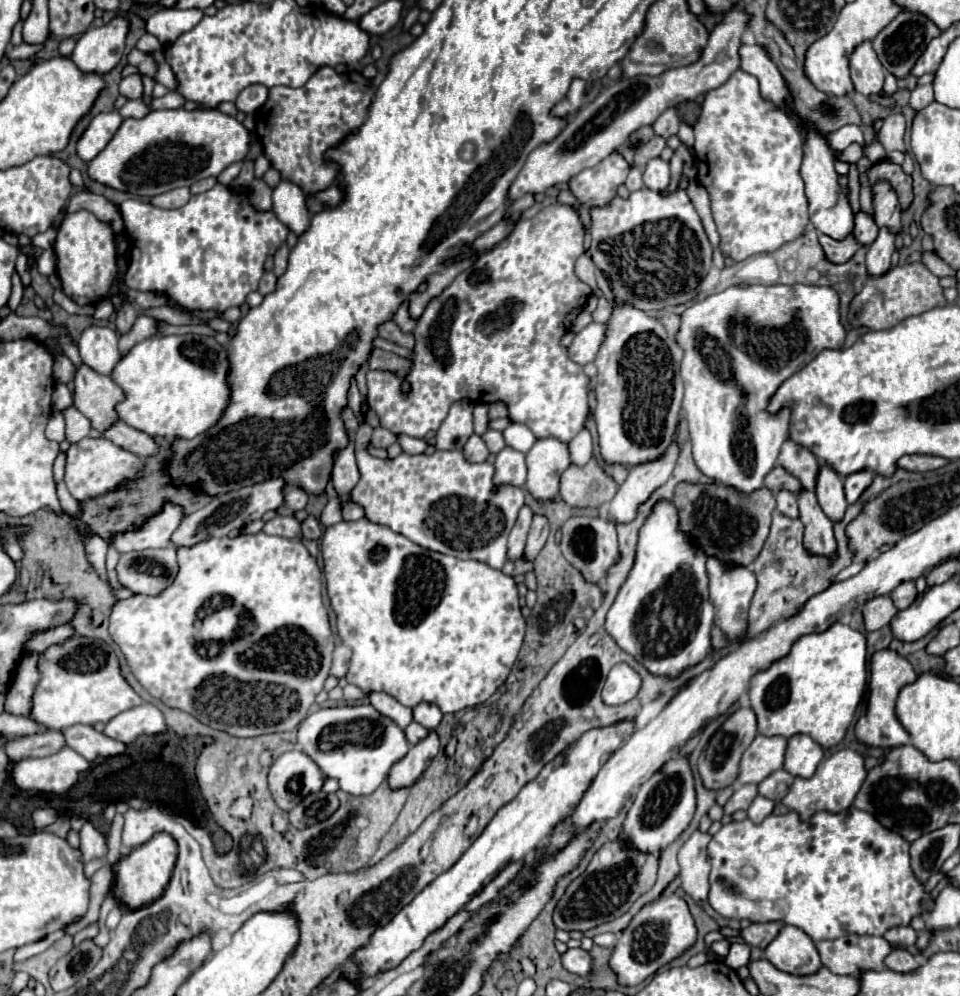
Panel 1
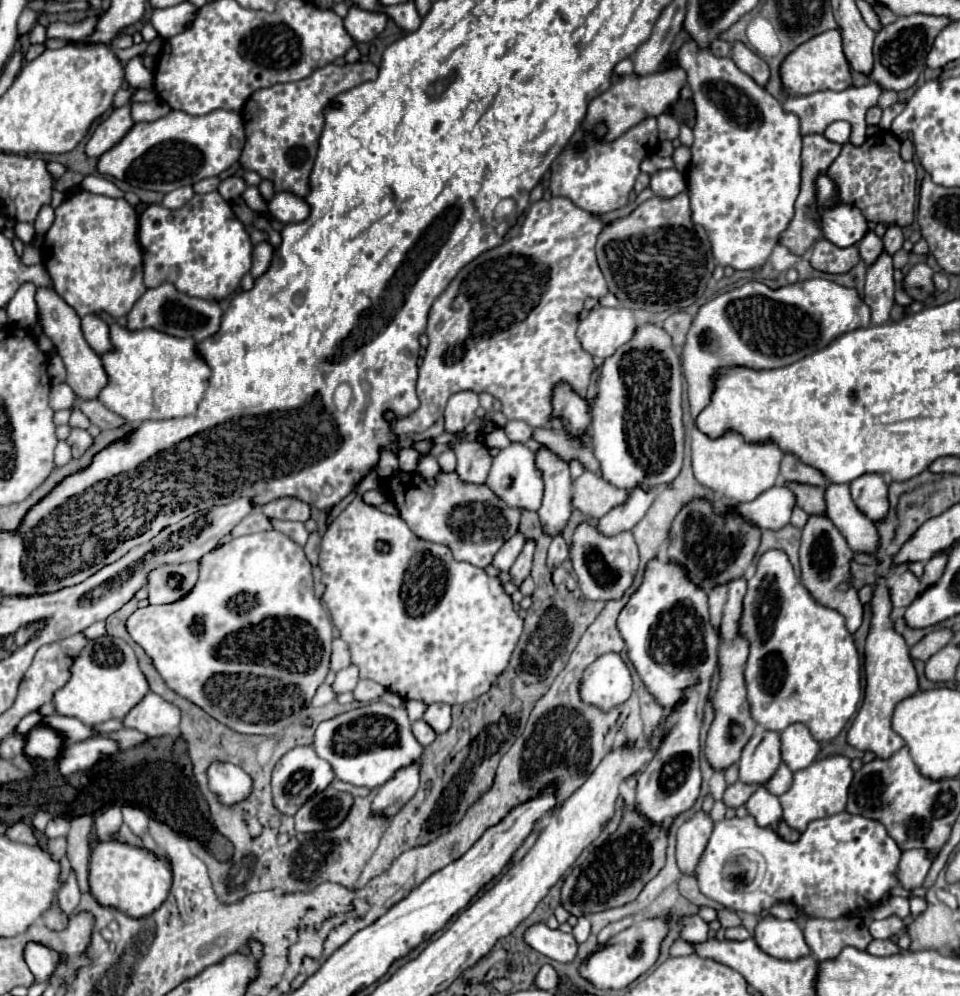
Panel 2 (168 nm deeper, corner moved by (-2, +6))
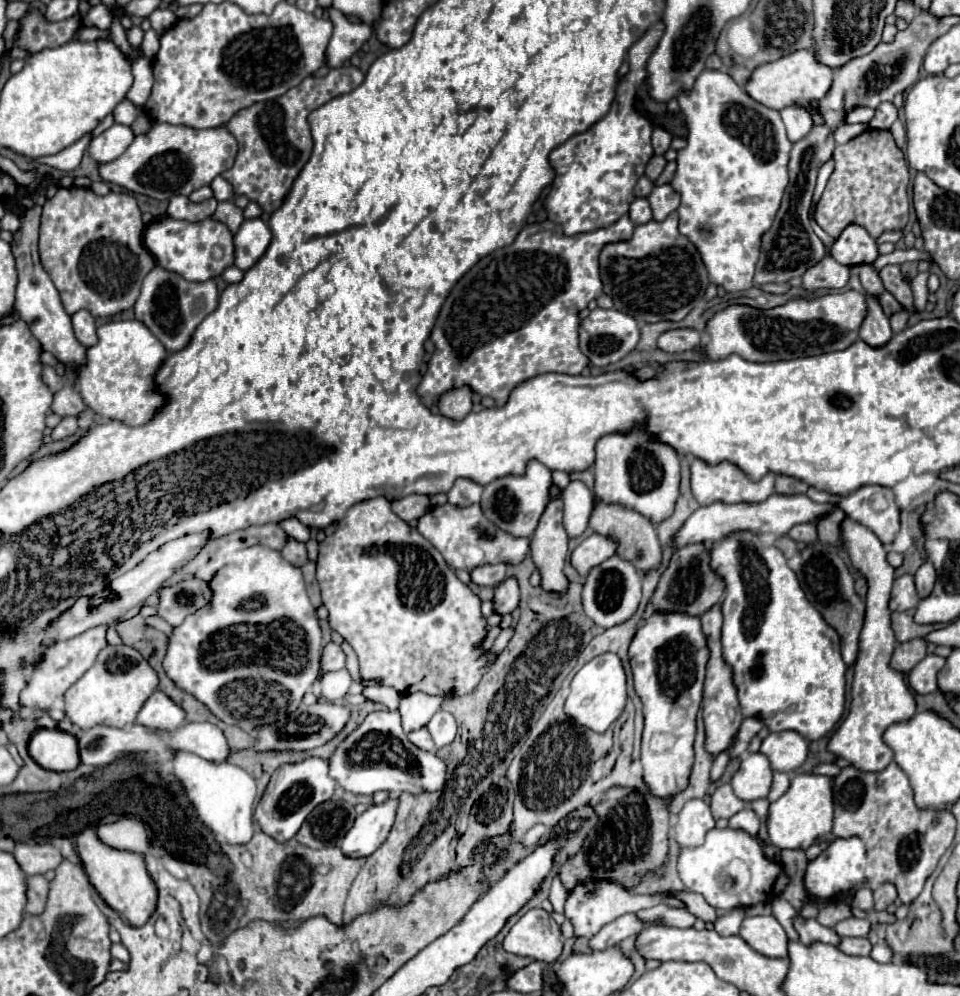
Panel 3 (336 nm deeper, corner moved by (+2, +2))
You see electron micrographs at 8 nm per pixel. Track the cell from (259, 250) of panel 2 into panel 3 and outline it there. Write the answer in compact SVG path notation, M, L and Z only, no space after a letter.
M260 218L244 220L244 224L234 236L234 246L236 246L234 264L244 272L250 270L250 266L254 266L254 262L258 262L258 258L266 252L270 238L272 234L264 220Z

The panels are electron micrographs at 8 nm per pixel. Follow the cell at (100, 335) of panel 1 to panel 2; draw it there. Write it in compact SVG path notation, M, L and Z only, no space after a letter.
M88 314L82 318L82 332L86 342L96 354L104 354L110 350L110 334L108 334L108 324L98 318L96 314Z

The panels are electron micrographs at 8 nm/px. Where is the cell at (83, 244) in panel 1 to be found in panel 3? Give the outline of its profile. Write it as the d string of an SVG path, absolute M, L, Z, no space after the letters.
M76 186L58 188L56 196L48 200L42 208L38 252L40 262L48 272L48 276L52 278L54 286L58 288L62 304L68 314L74 314L78 310L90 310L96 318L108 318L134 306L140 294L142 280L154 268L154 258L142 244L142 232L144 232L142 212L138 210L134 196L116 192L98 196L92 190Z

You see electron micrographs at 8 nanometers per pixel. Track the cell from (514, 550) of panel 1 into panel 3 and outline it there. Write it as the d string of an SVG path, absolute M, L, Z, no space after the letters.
M498 562L498 564L486 564L486 566L478 566L474 568L472 574L472 582L480 584L480 586L496 586L506 578L506 562Z

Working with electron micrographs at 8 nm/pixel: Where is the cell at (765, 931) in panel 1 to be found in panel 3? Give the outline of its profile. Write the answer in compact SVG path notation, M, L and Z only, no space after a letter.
M680 892L680 894L674 894L676 898L680 898L688 912L692 912L696 918L702 918L704 922L716 922L718 920L718 914L716 910L700 896L700 894L694 894L694 892Z

